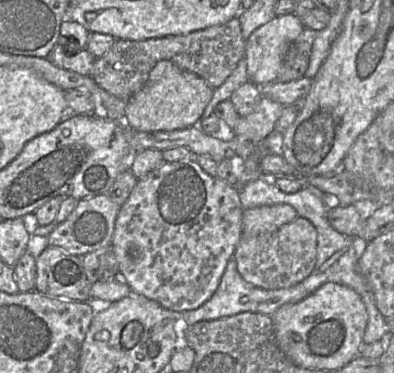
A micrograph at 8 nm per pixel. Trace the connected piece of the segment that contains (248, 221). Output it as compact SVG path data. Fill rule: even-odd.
M275 204L245 209L242 216L242 235L256 236L276 231L298 217L288 204Z

